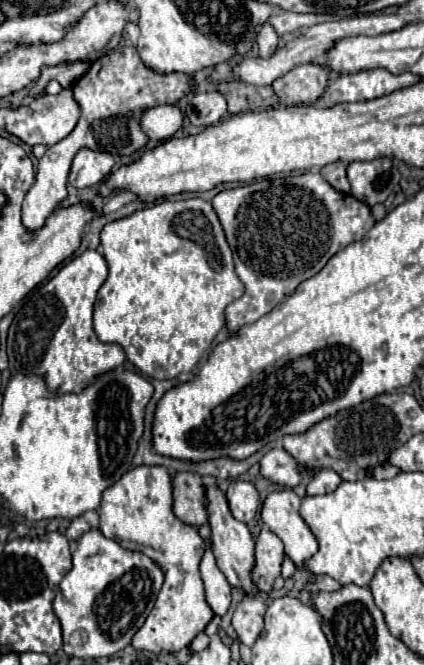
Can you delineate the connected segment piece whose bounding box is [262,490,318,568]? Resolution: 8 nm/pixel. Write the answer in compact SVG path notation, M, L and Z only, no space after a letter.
M292 490L272 492L262 506L264 524L284 542L286 556L304 568L310 556L318 552L318 540L298 514L300 498Z

